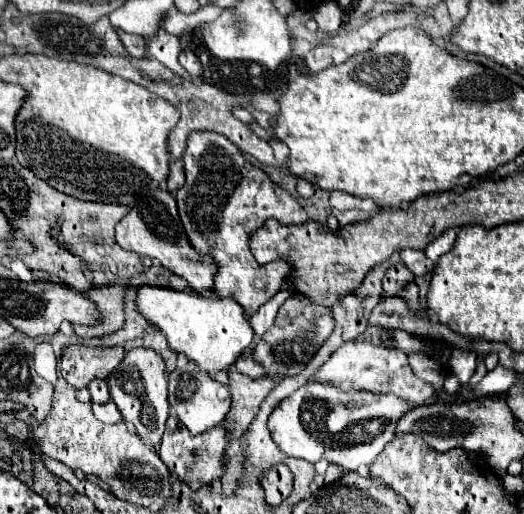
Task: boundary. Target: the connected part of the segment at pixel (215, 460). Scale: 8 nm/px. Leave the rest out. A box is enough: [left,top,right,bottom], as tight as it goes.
[161,415,225,489]

